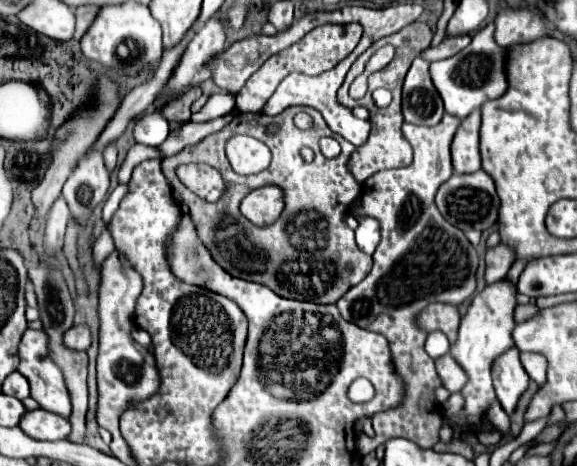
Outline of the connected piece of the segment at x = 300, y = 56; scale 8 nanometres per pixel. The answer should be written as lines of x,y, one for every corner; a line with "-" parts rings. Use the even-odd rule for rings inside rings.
350,23
350,25
322,25
316,27
314,31
310,31
302,41
298,41
296,45
292,45
292,49
286,49
284,53
278,53
276,57
270,57
250,79
248,85
235,96
235,107
241,113
259,113
262,112
264,103
270,99
270,95
276,91
276,87
280,85
280,81
298,71
304,75
320,75
332,67
336,67
344,57
348,57
354,47
358,45
360,37
362,37
362,27
358,23

